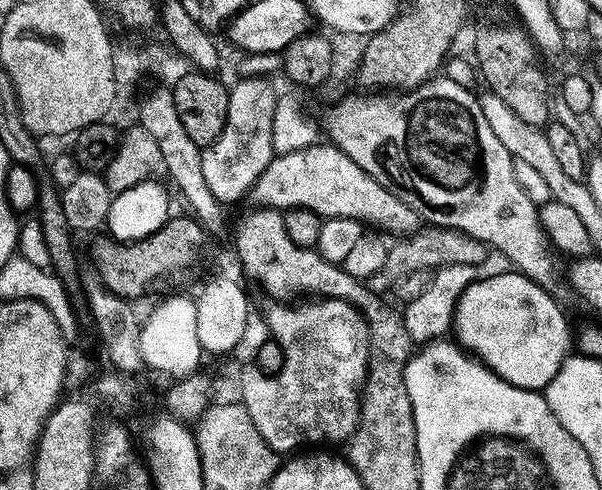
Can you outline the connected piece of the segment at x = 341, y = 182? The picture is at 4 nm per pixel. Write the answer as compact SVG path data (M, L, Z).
M316 142L307 148L302 148L301 151L277 154L251 187L247 198L248 201L253 202L254 207L258 208L275 208L282 212L290 208L305 208L313 210L323 219L352 217L370 225L372 229L378 230L380 233L392 232L392 237L395 238L418 232L421 227L418 214L409 206L405 206L405 202L401 202L401 198L397 198L392 192L385 190L385 186L381 186L371 175L366 174L365 170L357 166L341 149L325 142Z

